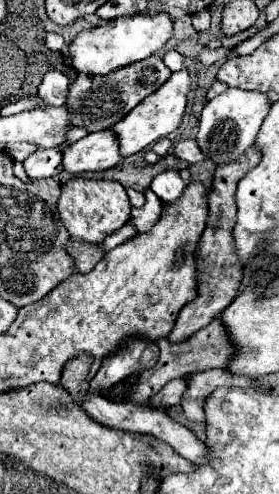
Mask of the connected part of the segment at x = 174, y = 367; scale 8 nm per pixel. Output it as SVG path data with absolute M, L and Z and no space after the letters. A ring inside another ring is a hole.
M213 319L207 327L193 333L189 339L185 339L181 343L171 343L169 339L159 339L157 345L161 351L157 365L153 369L143 371L143 375L139 375L139 379L137 379L139 383L133 387L131 401L141 403L141 405L147 405L147 399L151 395L155 395L167 381L177 379L177 377L185 377L187 373L195 373L195 369L215 369L215 367L229 369L229 361L233 359L233 355L237 351L221 319Z

